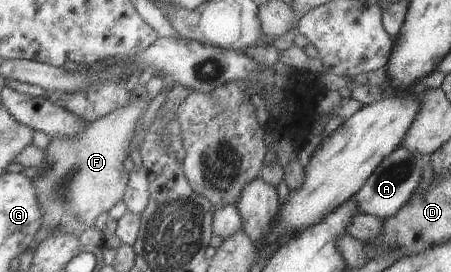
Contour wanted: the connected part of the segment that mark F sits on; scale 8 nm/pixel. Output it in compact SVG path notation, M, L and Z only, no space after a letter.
M137 84L132 90L129 104L116 106L110 113L87 123L76 135L49 139L47 147L41 150L45 153L46 165L44 168L37 167L39 174L29 179L42 212L40 226L55 229L53 234L60 232L61 235L71 235L77 241L79 235L94 224L95 218L101 212L107 213L116 202L122 200L128 181L128 172L123 169L123 160L128 156L129 141L134 135L135 122L147 107L149 99L148 91L144 86L145 84Z

